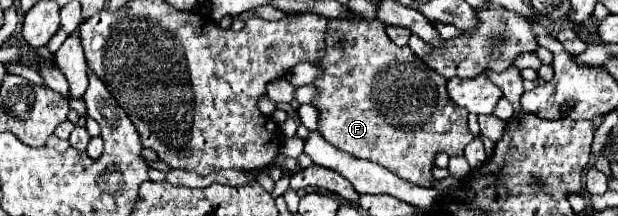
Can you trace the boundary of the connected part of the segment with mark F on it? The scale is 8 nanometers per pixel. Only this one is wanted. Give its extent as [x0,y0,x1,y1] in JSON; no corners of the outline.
[313,19,473,187]

